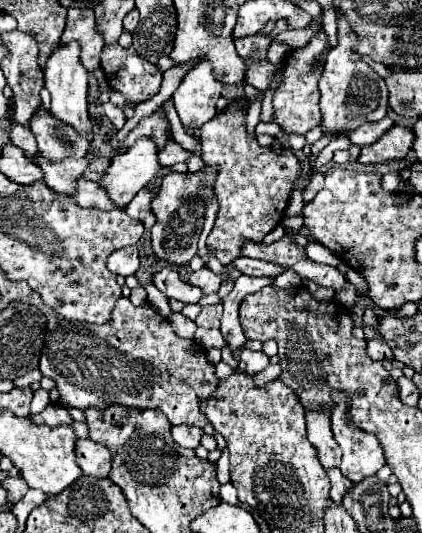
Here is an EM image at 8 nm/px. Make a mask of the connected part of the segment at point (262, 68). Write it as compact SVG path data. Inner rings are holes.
M281 19L276 22L275 28L269 34L255 34L241 40L235 40L237 54L245 60L245 82L257 90L267 90L269 82L275 74L275 66L267 60L269 44L275 40L277 34L287 30L287 22ZM269 36L269 38L267 38Z

